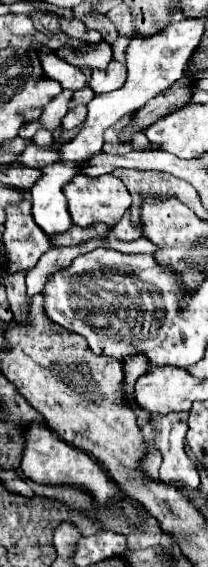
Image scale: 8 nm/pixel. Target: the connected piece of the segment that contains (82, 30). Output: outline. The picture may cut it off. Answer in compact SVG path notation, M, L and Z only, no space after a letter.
M61 19L61 31L69 35L71 39L81 39L81 41L91 41L91 43L101 43L101 33L89 31L79 19Z

